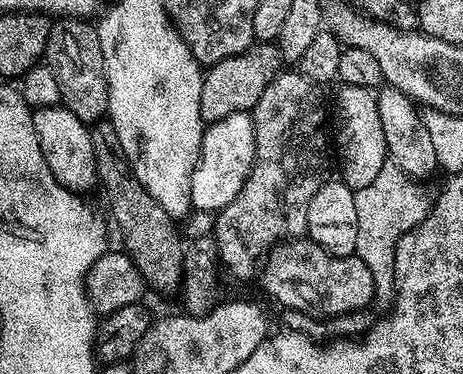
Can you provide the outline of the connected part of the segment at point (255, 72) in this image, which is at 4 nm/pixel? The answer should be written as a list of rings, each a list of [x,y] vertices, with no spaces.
[[[257,42],[243,54],[223,58],[223,62],[208,65],[203,75],[203,94],[199,94],[199,110],[206,125],[227,118],[227,114],[249,112],[263,98],[263,90],[283,70],[281,51],[273,42]]]

